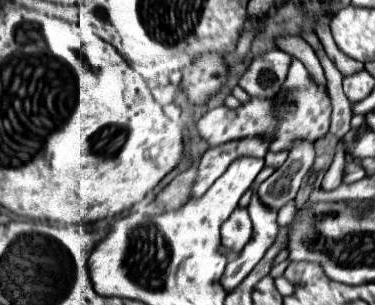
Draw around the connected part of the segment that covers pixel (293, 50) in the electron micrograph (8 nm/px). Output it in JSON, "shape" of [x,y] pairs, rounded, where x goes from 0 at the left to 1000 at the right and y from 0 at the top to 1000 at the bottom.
{"shape":[[[741,118],[731,138],[736,138],[736,151],[741,151],[747,164],[757,164],[763,177],[795,190],[805,210],[816,210],[827,249],[837,249],[853,275],[869,275],[869,269],[864,269],[864,249],[859,249],[853,197],[848,197],[848,184],[837,177],[837,164],[827,157],[827,144],[816,144],[811,125],[800,125],[800,118]]]}

